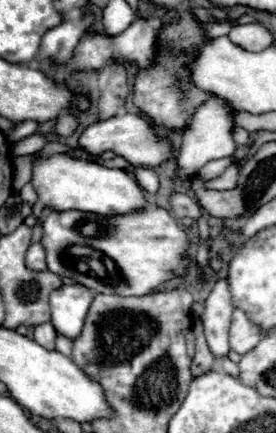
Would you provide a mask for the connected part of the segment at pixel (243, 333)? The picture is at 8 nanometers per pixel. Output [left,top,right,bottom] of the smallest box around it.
[230,309,260,355]

